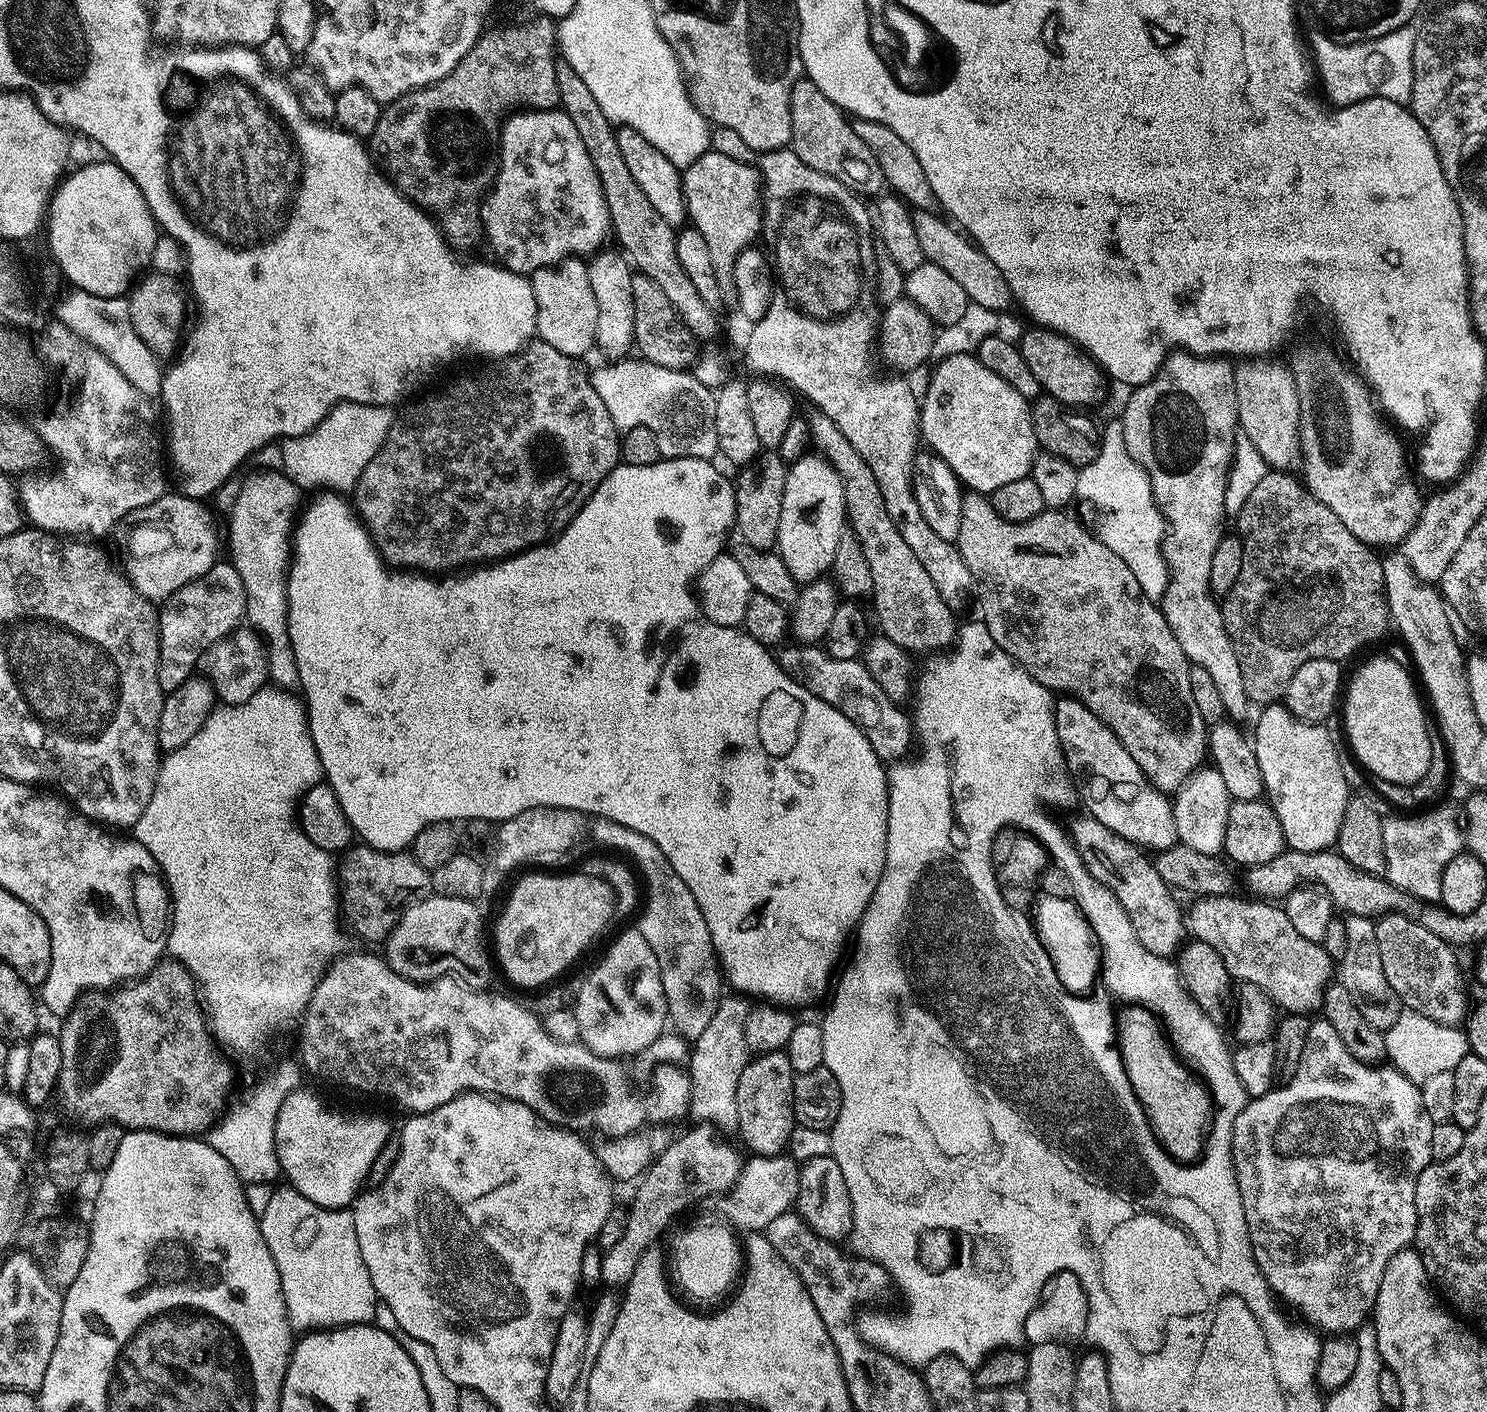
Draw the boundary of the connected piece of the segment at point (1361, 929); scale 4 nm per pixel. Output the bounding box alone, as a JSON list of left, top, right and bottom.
[1338,916,1402,1030]

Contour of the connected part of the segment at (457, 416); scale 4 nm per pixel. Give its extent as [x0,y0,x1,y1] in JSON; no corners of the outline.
[354,338,622,574]

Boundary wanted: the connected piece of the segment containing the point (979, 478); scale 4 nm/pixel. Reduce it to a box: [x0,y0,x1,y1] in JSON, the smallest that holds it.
[920,355,1038,494]

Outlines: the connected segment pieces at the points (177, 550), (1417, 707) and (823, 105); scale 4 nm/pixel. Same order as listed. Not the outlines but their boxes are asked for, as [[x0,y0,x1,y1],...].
[[118,494,220,602],[1342,654,1432,784],[790,78,885,197]]

